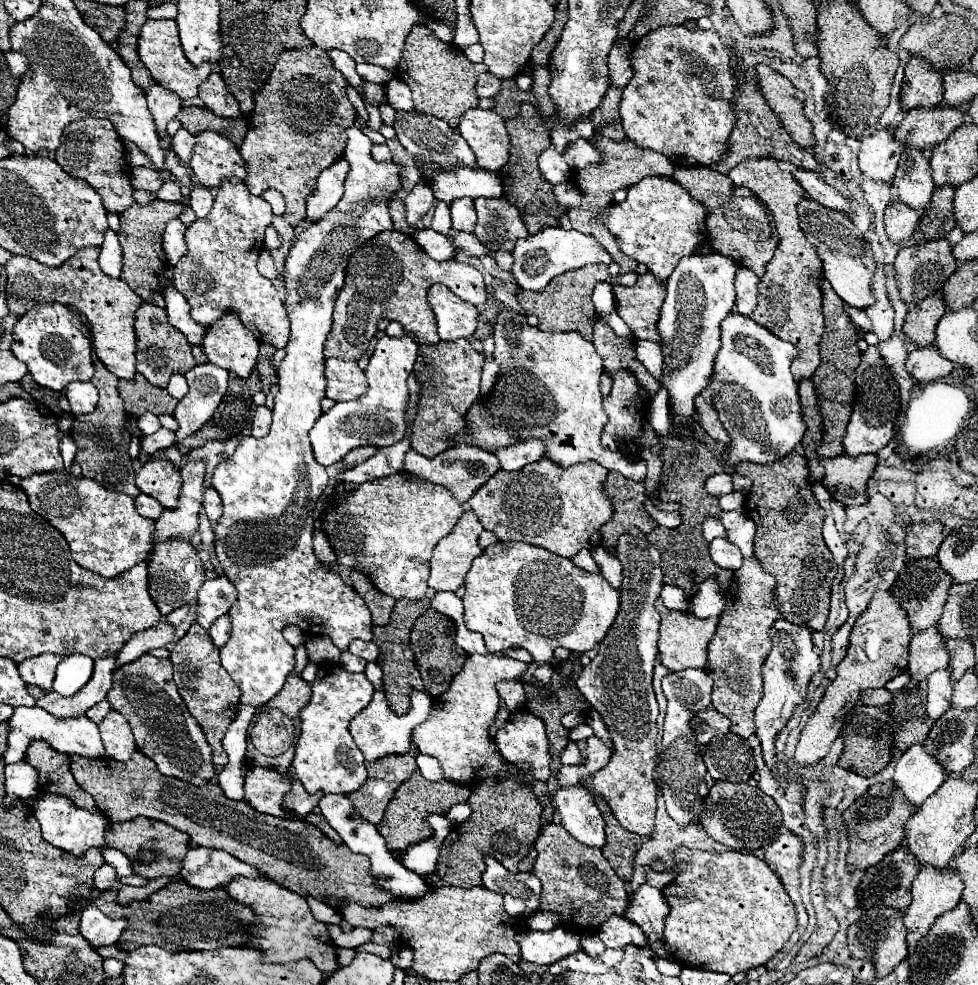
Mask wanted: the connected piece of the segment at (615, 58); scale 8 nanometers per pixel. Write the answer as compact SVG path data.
M622 40L620 46L614 46L608 54L608 80L612 88L624 88L632 78L628 48L630 40Z

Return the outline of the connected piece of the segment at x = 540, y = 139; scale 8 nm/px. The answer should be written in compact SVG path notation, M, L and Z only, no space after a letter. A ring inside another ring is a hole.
M526 102L526 104L520 104L520 112L518 112L516 118L506 120L506 130L508 130L508 134L510 134L510 146L512 146L512 148L510 148L508 164L500 170L500 178L502 178L502 184L504 184L504 198L506 198L512 206L516 206L516 208L520 210L520 216L522 216L522 220L524 220L524 224L526 224L526 228L528 228L530 234L536 234L536 232L538 232L540 228L544 228L544 226L560 226L560 216L562 216L562 212L560 212L560 206L558 206L554 194L552 194L552 184L548 184L548 182L540 176L540 170L536 168L536 160L538 160L540 152L544 152L544 150L550 146L550 134L548 134L546 124L538 118L534 106L532 106L530 102Z

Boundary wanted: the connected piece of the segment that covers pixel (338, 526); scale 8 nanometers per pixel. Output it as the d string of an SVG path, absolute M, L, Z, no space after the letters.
M404 472L368 480L358 488L350 490L342 500L334 502L322 512L318 526L328 536L330 546L338 556L338 564L356 572L362 572L380 592L392 598L420 600L428 590L430 576L430 556L436 544L452 532L454 524L464 514L464 506L444 488L432 482L410 478Z

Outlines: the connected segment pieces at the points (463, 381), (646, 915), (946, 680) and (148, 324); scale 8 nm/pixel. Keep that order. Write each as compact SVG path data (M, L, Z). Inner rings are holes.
M464 338L456 342L438 342L436 346L420 346L414 364L414 372L422 390L412 426L412 448L416 452L432 458L450 448L450 436L462 428L460 414L464 414L468 404L480 396L482 366L484 356Z
M650 884L638 886L638 890L630 896L628 908L624 912L626 918L644 928L644 934L652 940L652 944L656 944L656 952L660 952L660 958L672 960L672 956L668 956L662 934L666 914L668 914L668 904L664 904L662 892Z
M936 670L926 680L928 686L928 704L926 704L926 716L930 720L938 720L948 708L950 708L950 696L952 696L952 680L950 670Z
M142 302L140 308L136 310L136 370L154 386L166 388L168 386L168 378L174 372L188 372L190 368L196 366L196 360L192 356L190 344L186 340L186 336L176 330L166 316L166 310L156 306L156 304L148 304Z

